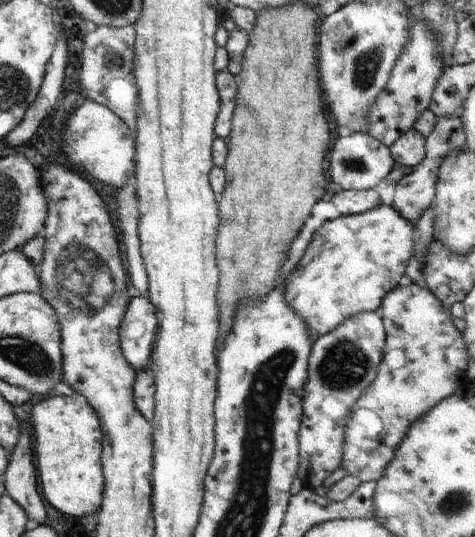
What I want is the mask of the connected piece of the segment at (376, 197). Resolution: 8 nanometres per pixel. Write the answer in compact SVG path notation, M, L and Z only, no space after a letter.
M375 187L365 191L341 190L336 192L330 200L341 215L361 215L382 204L381 196Z

